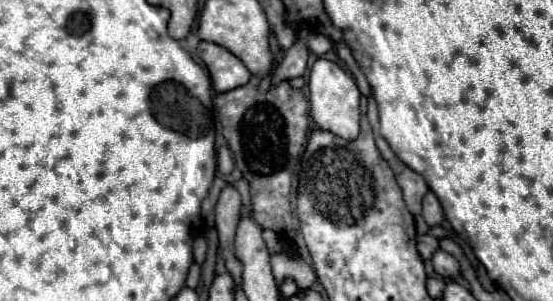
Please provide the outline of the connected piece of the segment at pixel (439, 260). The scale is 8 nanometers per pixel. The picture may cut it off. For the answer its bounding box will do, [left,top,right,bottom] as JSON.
[431,250,459,280]

